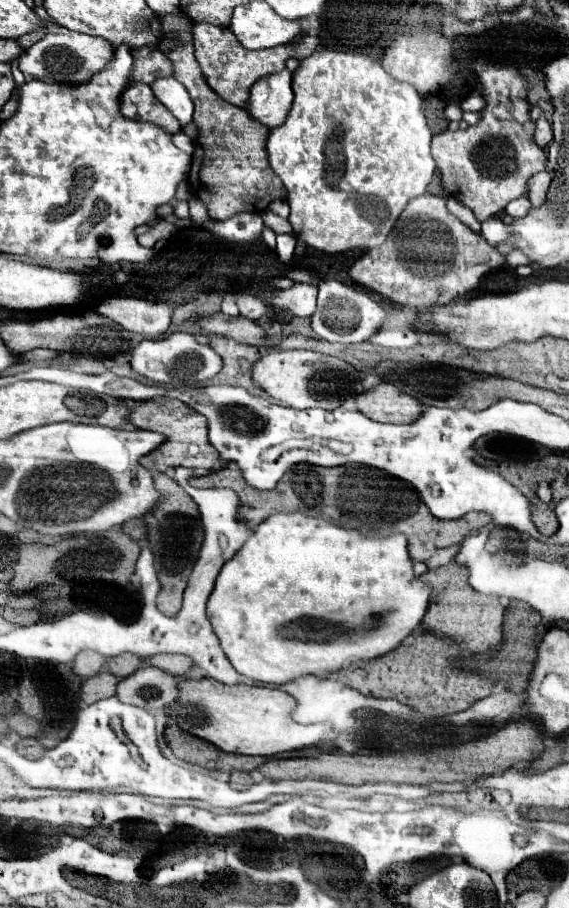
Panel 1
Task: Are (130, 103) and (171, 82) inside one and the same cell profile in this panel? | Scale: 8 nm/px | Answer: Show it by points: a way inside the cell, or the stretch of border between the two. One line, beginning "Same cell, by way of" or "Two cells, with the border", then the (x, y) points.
Two cells, with the border (150, 85), (156, 99), (171, 111), (182, 128)

